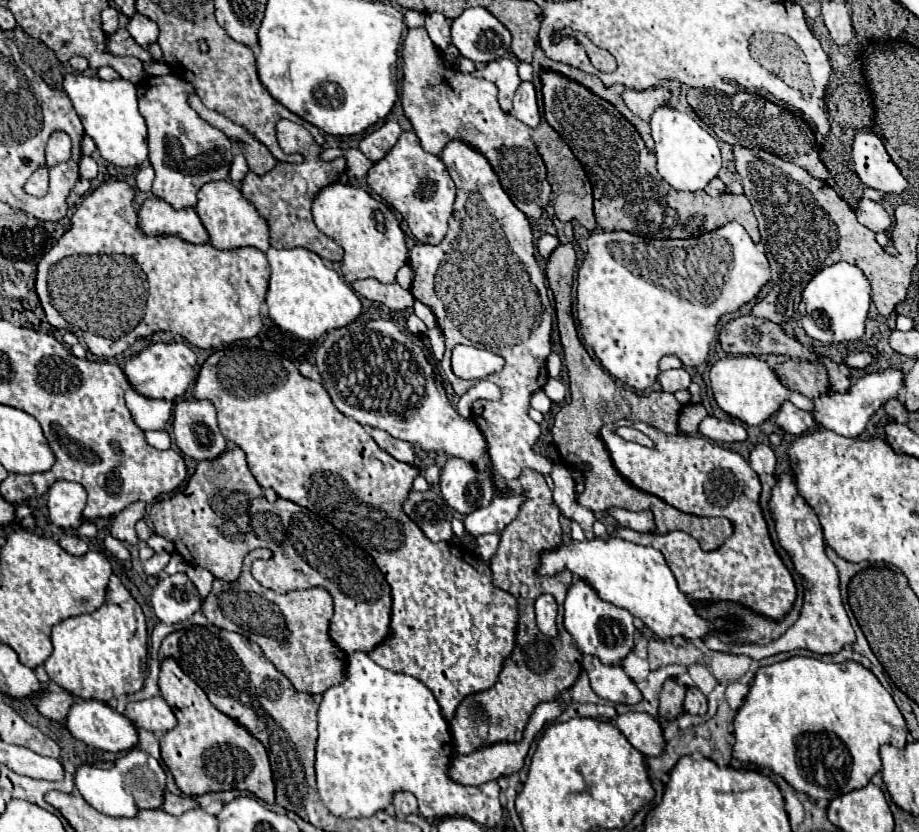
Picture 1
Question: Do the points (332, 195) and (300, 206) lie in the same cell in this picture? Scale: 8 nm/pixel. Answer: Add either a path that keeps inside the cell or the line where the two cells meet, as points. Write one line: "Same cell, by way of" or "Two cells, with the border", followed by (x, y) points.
Two cells, with the border (340, 181), (323, 188), (317, 194), (317, 197), (313, 200), (312, 215), (317, 228), (323, 234), (329, 236), (329, 238), (333, 238), (343, 250)

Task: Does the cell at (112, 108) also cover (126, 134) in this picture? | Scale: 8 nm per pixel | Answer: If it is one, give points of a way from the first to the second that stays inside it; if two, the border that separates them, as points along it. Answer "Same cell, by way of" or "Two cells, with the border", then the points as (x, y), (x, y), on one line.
Same cell, by way of (116, 121)

